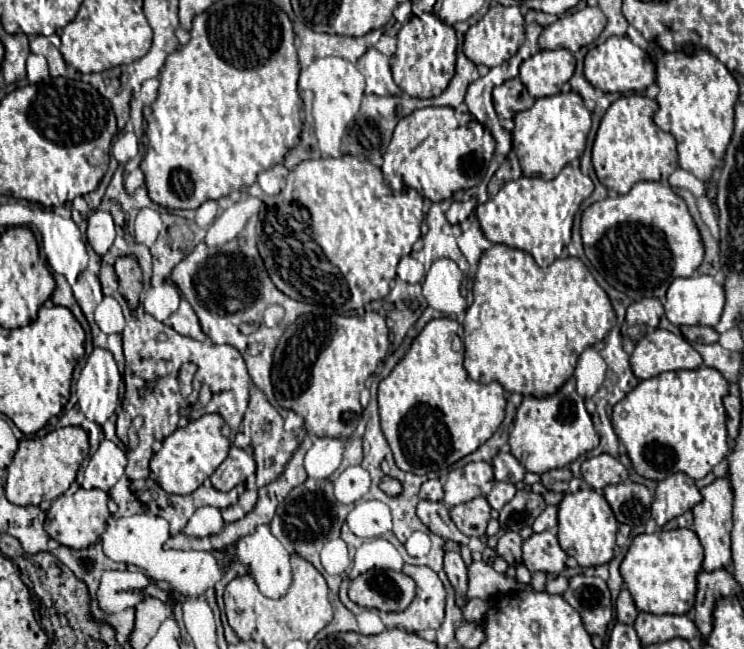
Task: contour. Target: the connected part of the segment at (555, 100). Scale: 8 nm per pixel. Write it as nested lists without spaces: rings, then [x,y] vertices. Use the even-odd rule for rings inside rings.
[[[569,91],[537,99],[531,109],[515,115],[513,147],[519,155],[523,175],[555,179],[567,163],[581,157],[589,129],[591,129],[591,113],[583,105],[579,93]]]

